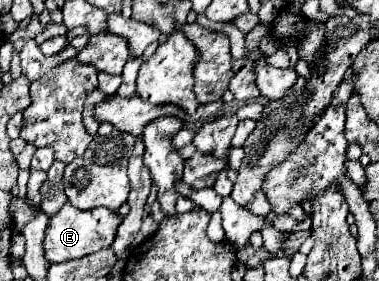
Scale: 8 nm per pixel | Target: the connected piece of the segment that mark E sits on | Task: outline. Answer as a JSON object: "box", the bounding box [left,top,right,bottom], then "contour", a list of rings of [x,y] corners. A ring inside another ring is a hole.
{"box":[43,202,123,262],"contour":[[[67,202],[59,210],[59,214],[51,218],[51,222],[47,226],[45,242],[43,242],[45,258],[49,262],[67,262],[67,260],[75,260],[75,258],[83,258],[83,256],[89,256],[93,252],[99,252],[101,248],[109,248],[121,220],[123,218],[119,214],[115,214],[107,208],[95,208],[95,210],[81,212]]]}

